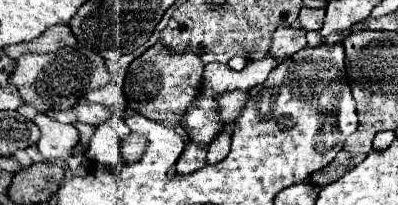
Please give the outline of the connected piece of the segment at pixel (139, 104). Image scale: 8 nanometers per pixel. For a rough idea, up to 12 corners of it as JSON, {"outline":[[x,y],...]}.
{"outline":[[160,41],[130,63],[128,107],[180,127],[204,63]]}

